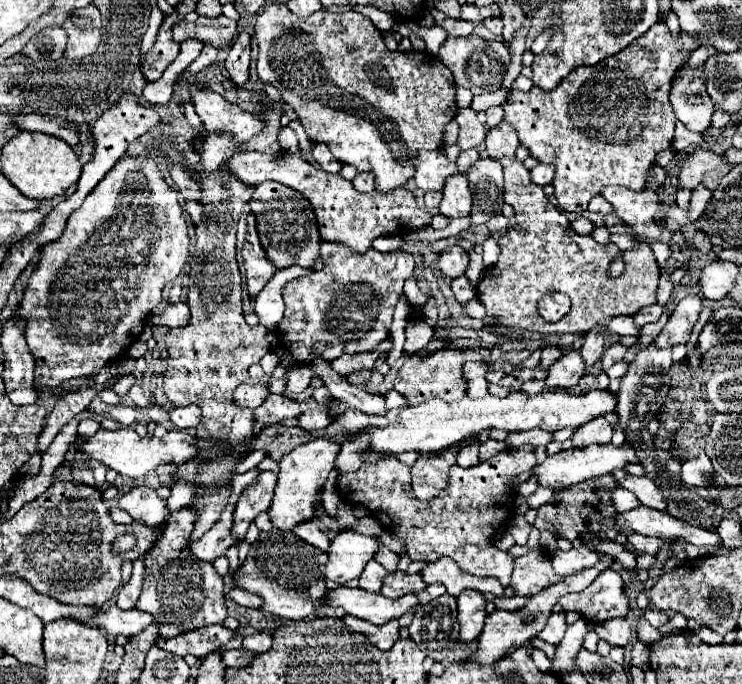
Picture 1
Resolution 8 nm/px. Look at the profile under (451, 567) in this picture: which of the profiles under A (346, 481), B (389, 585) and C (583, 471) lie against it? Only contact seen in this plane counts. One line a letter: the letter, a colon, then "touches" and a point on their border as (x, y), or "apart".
A: touches (467, 570)
B: touches (421, 578)
C: apart

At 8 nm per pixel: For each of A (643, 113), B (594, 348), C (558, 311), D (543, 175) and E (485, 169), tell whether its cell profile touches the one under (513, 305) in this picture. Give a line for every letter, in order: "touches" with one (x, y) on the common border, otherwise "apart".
A: touches (514, 128)
B: touches (593, 326)
C: touches (563, 316)
D: touches (532, 180)
E: touches (503, 175)

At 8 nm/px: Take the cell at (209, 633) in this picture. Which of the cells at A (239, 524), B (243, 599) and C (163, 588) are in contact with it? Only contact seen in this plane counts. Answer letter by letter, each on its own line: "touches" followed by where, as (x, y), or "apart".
A: apart
B: apart
C: touches (201, 628)

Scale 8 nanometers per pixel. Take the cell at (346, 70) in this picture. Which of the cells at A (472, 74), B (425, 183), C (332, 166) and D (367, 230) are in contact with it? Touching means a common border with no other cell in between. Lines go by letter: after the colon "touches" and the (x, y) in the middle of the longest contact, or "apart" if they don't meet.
A: touches (448, 68)
B: touches (415, 156)
C: touches (329, 150)
D: touches (390, 190)

